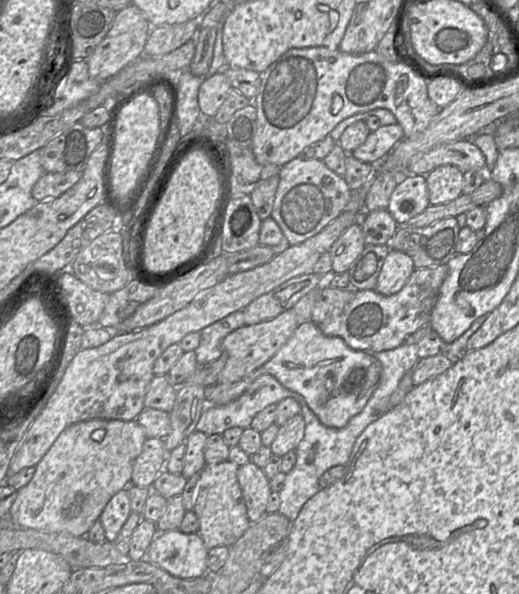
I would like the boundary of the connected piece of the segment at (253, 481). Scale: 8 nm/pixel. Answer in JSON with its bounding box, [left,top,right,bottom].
[237,461,272,523]

